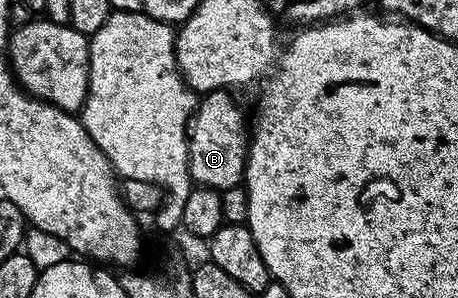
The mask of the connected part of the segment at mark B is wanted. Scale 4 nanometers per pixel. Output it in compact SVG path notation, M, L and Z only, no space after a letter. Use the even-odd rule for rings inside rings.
M209 90L197 101L196 112L192 116L188 131L188 171L196 186L208 186L212 190L233 190L241 185L248 167L248 144L250 122L244 119L244 110L232 99L233 91Z

